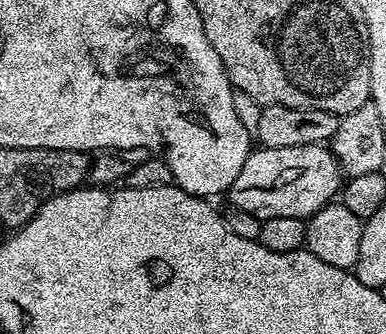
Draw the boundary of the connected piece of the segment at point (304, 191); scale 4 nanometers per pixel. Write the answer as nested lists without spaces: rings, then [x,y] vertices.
[[[329,145],[297,146],[296,148],[261,148],[251,149],[240,176],[232,180],[228,191],[230,206],[244,208],[257,218],[275,218],[292,216],[308,219],[320,208],[335,201],[344,185],[344,175],[334,151]]]

